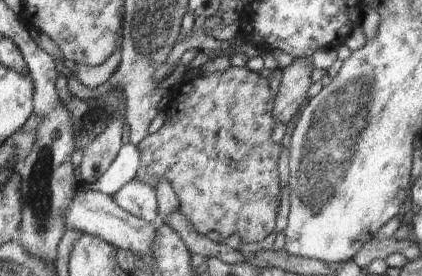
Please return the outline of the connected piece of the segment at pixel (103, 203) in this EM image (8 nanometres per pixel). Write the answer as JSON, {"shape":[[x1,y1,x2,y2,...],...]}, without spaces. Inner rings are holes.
{"shape":[[87,189,87,192,78,192,71,204,67,206,63,214,63,224,65,230,79,230,79,232,95,235,111,246,131,252,133,256,143,258,145,254,155,260,155,228,145,220,123,210,115,201,114,197,93,189]]}

